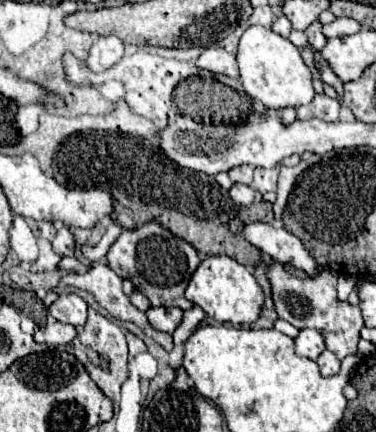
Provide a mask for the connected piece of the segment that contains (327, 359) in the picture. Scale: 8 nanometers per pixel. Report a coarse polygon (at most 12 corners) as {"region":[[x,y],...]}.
{"region":[[331,351],[317,357],[323,377],[339,373],[341,361]]}

